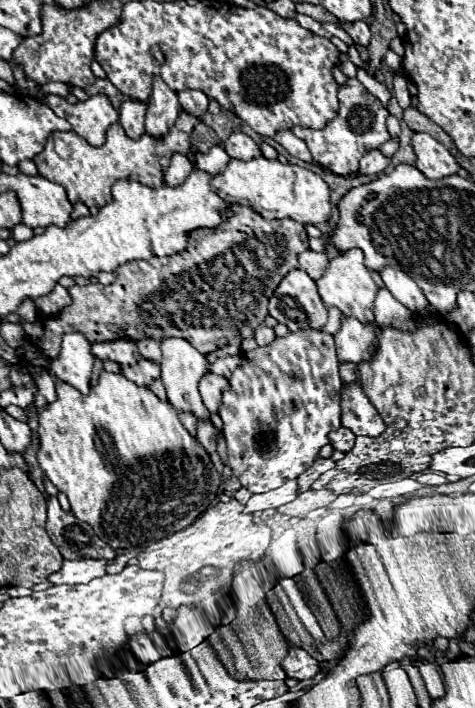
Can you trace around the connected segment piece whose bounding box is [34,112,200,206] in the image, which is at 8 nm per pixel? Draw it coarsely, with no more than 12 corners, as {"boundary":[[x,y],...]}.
{"boundary":[[180,112],[160,138],[120,122],[98,148],[54,132],[34,158],[68,200],[102,206],[122,178],[160,186],[200,122]]}

